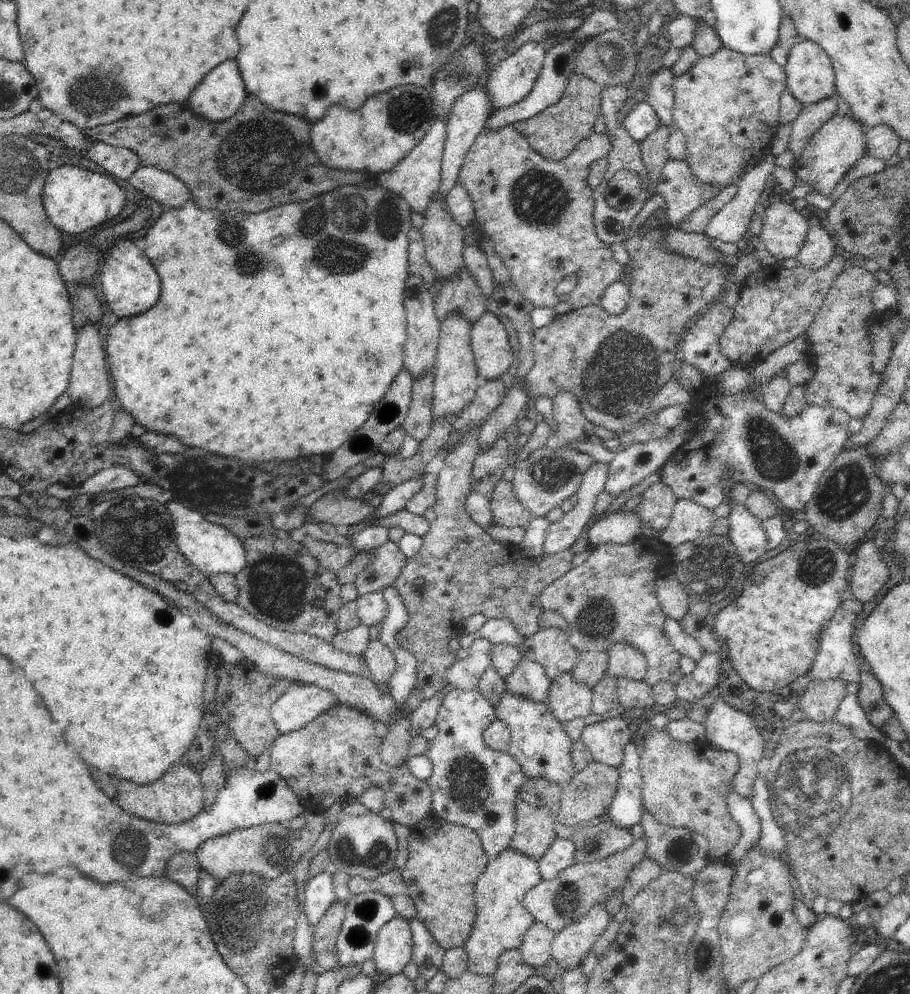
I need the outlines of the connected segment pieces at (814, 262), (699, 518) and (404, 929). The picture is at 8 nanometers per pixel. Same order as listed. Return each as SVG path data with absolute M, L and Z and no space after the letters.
M819 225L810 228L805 244L796 258L803 267L822 269L832 261L834 256L835 244L826 229Z
M677 498L670 523L659 540L668 548L693 542L699 534L708 531L715 519L714 510L686 498Z
M403 917L392 918L377 935L374 956L377 972L387 977L401 974L411 962L413 938L410 924Z

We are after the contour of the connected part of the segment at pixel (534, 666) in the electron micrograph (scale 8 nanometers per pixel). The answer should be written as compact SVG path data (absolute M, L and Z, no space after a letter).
M524 654L521 655L520 664L505 681L506 688L510 690L510 694L522 696L522 698L532 698L537 702L547 701L552 681L547 678L544 666L538 662L532 662Z

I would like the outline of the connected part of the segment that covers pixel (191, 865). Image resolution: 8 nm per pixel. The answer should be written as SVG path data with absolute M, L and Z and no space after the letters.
M179 853L169 860L165 874L168 879L179 884L190 896L196 898L200 870L195 854Z

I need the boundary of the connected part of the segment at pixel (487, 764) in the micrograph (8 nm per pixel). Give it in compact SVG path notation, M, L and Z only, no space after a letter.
M452 689L444 696L434 720L438 734L424 752L433 766L431 776L425 780L432 792L431 813L476 832L488 859L509 847L516 825L514 802L527 778L514 756L506 750L491 750L484 743L483 733L494 720L493 706L477 689Z

